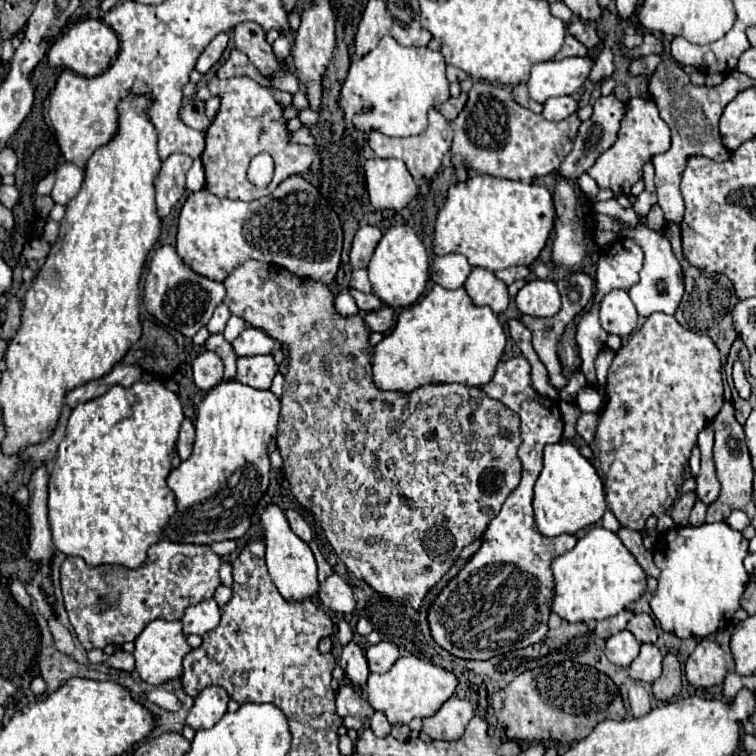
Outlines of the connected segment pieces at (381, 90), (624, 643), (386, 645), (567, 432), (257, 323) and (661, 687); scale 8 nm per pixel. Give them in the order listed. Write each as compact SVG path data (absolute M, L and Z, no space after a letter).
M384 36L370 54L350 64L338 100L344 108L344 118L362 132L378 130L386 136L422 134L428 126L428 110L450 98L444 68L446 62L440 52L406 48L394 38Z
M622 630L606 640L606 658L622 668L628 668L632 664L632 660L638 656L638 650L640 642L628 630Z
M380 642L374 644L366 650L366 658L368 658L368 666L370 672L388 672L392 668L392 664L400 658L400 652L394 644L390 642Z
M560 402L560 414L564 420L564 438L570 440L576 434L576 420L582 414L574 402Z
M248 260L242 266L238 266L224 280L224 288L226 288L224 304L230 308L232 314L244 318L246 324L250 324L254 328L264 330L268 336L272 336L274 340L278 340L280 344L284 344L290 350L290 362L288 362L288 370L286 370L276 444L284 458L284 472L290 482L290 490L296 496L298 504L316 516L316 520L322 526L336 556L346 564L346 568L356 578L370 584L370 588L376 590L378 594L388 596L400 604L412 606L414 610L420 610L428 592L442 580L442 576L450 570L450 566L460 558L462 548L466 548L468 544L472 544L486 532L490 520L500 512L508 494L518 486L518 482L520 482L518 446L522 442L518 414L514 414L500 400L490 398L482 388L470 388L470 386L462 386L462 384L428 384L424 388L416 388L410 394L378 390L374 386L374 380L370 374L370 358L372 358L372 350L374 350L368 342L370 330L366 330L360 314L354 314L348 318L338 316L334 310L334 296L332 296L330 288L322 282L310 282L306 278L298 278L298 276L290 274L288 270L274 266L274 264L266 264L260 260Z
M668 652L664 656L664 670L662 670L662 676L652 684L652 692L654 692L654 698L660 700L660 702L670 702L682 688L682 670L680 670L680 662L678 658Z

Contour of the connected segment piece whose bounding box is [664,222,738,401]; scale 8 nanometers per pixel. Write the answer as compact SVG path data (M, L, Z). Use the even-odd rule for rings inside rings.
M668 222L664 226L666 230L666 236L670 238L670 244L672 244L672 252L674 256L680 260L682 264L682 270L684 270L684 296L682 296L682 302L678 304L678 310L674 314L674 318L678 320L678 324L686 330L692 330L692 332L702 332L706 336L712 338L712 342L716 344L716 348L720 350L721 356L721 374L724 385L724 399L731 400L731 389L726 381L725 376L725 364L727 362L728 352L730 352L730 346L736 338L736 330L732 328L732 318L730 318L730 310L734 308L734 304L738 302L738 298L734 296L734 286L732 282L722 276L722 274L708 274L708 272L702 272L702 270L696 270L692 268L684 254L682 254L682 244L680 244L680 226L678 224L672 224Z

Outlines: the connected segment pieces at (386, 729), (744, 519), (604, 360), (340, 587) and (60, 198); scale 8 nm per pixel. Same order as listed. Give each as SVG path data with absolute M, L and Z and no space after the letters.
M374 712L374 716L370 718L370 728L380 738L390 734L390 724L388 724L388 720L386 720L386 716L382 712Z
M734 510L732 514L730 514L730 518L726 520L734 530L744 530L748 524L750 524L750 520L748 520L748 516L742 512L742 510Z
M604 348L596 360L596 374L598 374L598 386L604 386L606 384L606 374L608 374L608 366L612 362L614 354L610 348Z
M332 574L326 578L326 582L320 586L318 596L320 596L322 606L336 614L350 614L356 606L352 588L338 574Z
M66 162L56 170L56 184L52 188L52 200L56 204L66 204L68 200L72 200L80 186L82 186L82 178L84 178L84 170L80 170L76 164Z

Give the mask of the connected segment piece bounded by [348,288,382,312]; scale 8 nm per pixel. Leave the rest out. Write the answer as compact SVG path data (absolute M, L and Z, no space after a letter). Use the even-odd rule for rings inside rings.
M350 288L348 292L350 292L350 296L356 300L360 312L372 312L372 310L378 310L378 308L382 306L382 300L380 300L374 292L364 294L364 292L358 292L358 290L354 290L354 288Z

